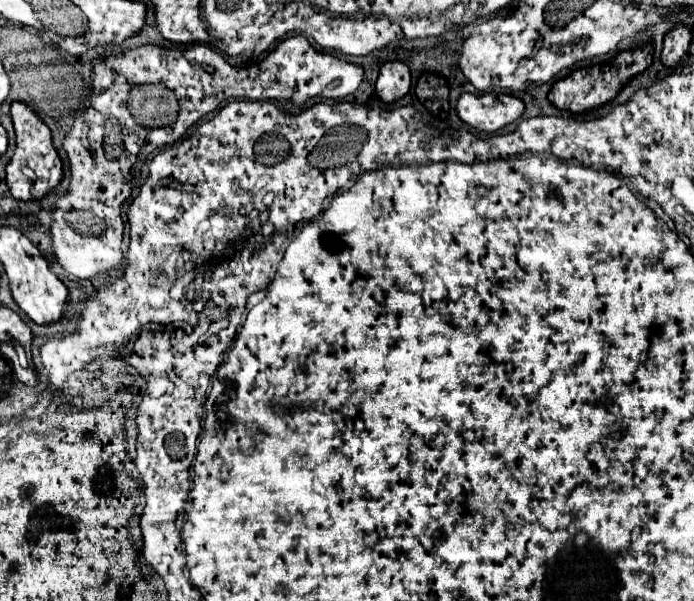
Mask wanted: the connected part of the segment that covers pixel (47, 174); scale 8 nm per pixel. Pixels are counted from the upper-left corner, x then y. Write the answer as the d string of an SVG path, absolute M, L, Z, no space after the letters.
M12 101L10 115L16 131L16 151L6 165L6 183L16 199L42 199L52 187L62 181L62 161L52 145L50 129L36 115L36 111L22 101Z

